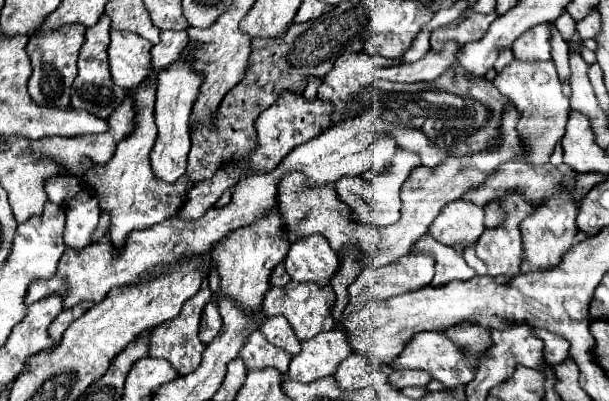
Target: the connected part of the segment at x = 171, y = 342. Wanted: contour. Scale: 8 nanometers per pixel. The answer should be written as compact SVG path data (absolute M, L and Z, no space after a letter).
M208 281L202 283L200 291L190 297L190 301L186 301L186 305L182 307L178 317L166 325L160 325L158 329L152 329L148 335L148 345L150 345L150 357L164 357L180 375L192 373L198 363L202 361L202 353L204 353L204 343L200 343L198 339L198 325L200 325L200 315L204 305L212 299L212 291L208 287Z

